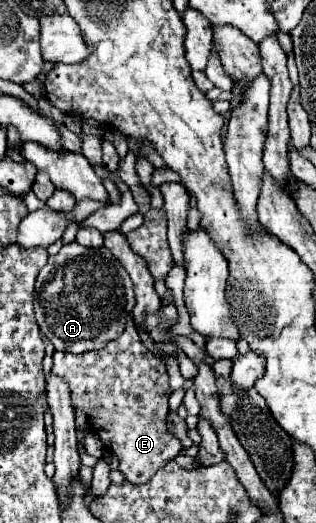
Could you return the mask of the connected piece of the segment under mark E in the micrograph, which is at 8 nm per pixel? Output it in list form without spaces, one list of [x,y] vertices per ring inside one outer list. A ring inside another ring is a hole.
[[[131,317],[127,319],[125,331],[101,351],[83,355],[55,351],[53,373],[67,379],[73,407],[85,411],[91,429],[101,437],[105,447],[119,457],[119,471],[127,481],[145,483],[157,469],[179,455],[181,441],[173,437],[165,425],[171,395],[165,365],[141,343]]]

